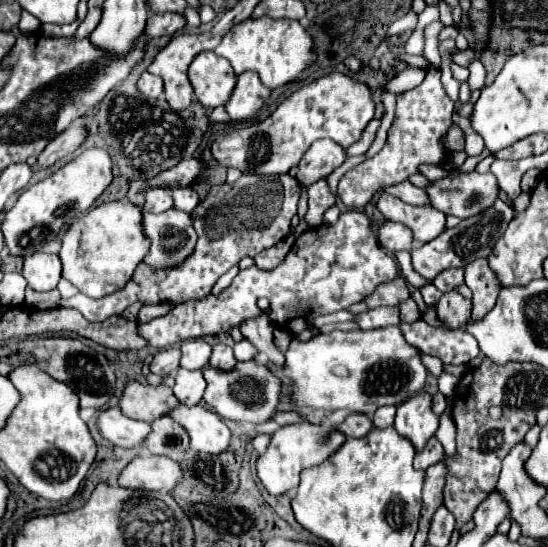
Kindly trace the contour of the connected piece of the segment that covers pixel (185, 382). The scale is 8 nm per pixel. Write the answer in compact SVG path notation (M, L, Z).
M179 369L175 375L173 393L183 405L199 405L203 399L205 387L207 387L207 381L199 369L197 371Z

